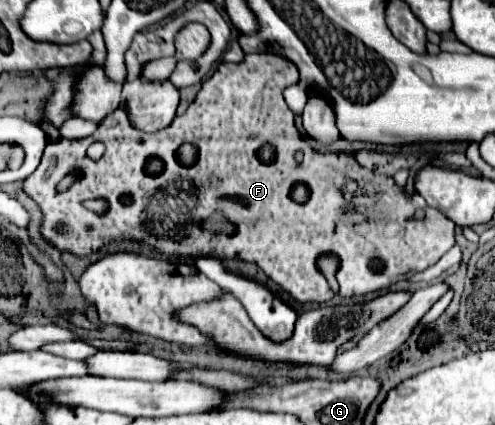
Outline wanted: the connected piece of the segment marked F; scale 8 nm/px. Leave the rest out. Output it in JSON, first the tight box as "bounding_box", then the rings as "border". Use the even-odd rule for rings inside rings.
{"bounding_box":[22,51,456,303],"border":[[[262,51],[262,53],[248,53],[248,55],[246,55],[246,57],[244,57],[244,61],[242,61],[242,63],[224,63],[224,61],[222,61],[222,63],[220,63],[220,65],[218,65],[218,69],[216,69],[216,71],[214,71],[214,75],[212,75],[212,77],[210,77],[210,79],[208,79],[208,81],[204,81],[204,83],[202,83],[202,89],[200,89],[200,93],[198,93],[198,95],[196,95],[196,99],[194,99],[194,101],[192,101],[192,103],[190,103],[190,107],[188,107],[188,109],[186,109],[186,113],[184,113],[184,115],[176,115],[176,117],[174,117],[174,121],[172,121],[172,123],[170,123],[170,125],[168,125],[168,127],[164,127],[164,129],[162,129],[162,131],[156,131],[156,133],[140,133],[140,131],[138,131],[138,129],[134,129],[134,127],[132,127],[132,123],[130,123],[130,121],[128,121],[128,115],[126,115],[126,111],[124,111],[124,109],[122,109],[122,107],[118,107],[118,109],[116,109],[116,111],[112,111],[112,113],[110,113],[110,115],[108,115],[108,117],[104,117],[104,121],[100,121],[100,123],[98,123],[98,129],[96,129],[96,131],[94,131],[94,133],[92,133],[92,135],[90,135],[90,137],[84,137],[84,139],[78,139],[78,141],[68,141],[68,139],[60,139],[60,141],[58,141],[58,143],[48,143],[48,145],[46,145],[46,149],[44,149],[44,155],[42,155],[42,159],[40,159],[40,165],[38,165],[38,169],[36,169],[36,171],[34,171],[34,173],[32,173],[32,175],[30,175],[30,177],[26,177],[26,179],[24,179],[24,181],[22,181],[22,191],[24,191],[24,193],[26,193],[26,195],[28,195],[28,197],[32,197],[32,199],[34,199],[34,201],[36,201],[36,203],[38,203],[38,207],[40,207],[40,211],[42,211],[42,223],[40,223],[40,233],[42,233],[42,239],[44,239],[44,241],[46,241],[46,243],[50,243],[50,245],[52,245],[52,247],[58,247],[58,249],[60,249],[60,251],[62,251],[62,253],[74,253],[74,255],[76,255],[76,257],[86,257],[86,255],[92,255],[92,253],[96,253],[96,251],[98,251],[98,249],[102,249],[102,247],[104,247],[104,245],[108,245],[108,243],[112,243],[112,241],[128,241],[128,239],[130,239],[130,241],[140,241],[140,243],[144,243],[144,245],[150,245],[150,247],[152,247],[152,249],[154,249],[154,251],[156,251],[156,253],[158,253],[158,255],[162,255],[162,257],[170,257],[170,259],[172,259],[172,257],[192,257],[192,259],[196,259],[196,257],[218,257],[218,259],[242,259],[242,261],[252,261],[252,263],[256,263],[256,265],[258,265],[258,267],[260,267],[260,269],[262,269],[262,271],[264,271],[264,273],[266,273],[266,275],[268,275],[268,279],[272,279],[272,281],[274,281],[274,283],[276,283],[276,285],[278,285],[278,287],[282,287],[282,289],[284,289],[284,291],[288,291],[288,293],[290,293],[290,295],[292,295],[292,297],[294,297],[294,299],[296,299],[296,301],[300,301],[300,303],[326,303],[326,301],[330,301],[330,299],[332,299],[332,297],[334,297],[334,291],[332,291],[332,289],[330,289],[330,285],[328,285],[328,281],[326,281],[326,279],[324,279],[324,277],[320,277],[320,269],[318,269],[318,263],[316,263],[316,261],[318,261],[318,257],[322,257],[322,255],[328,255],[328,253],[332,253],[332,255],[336,255],[336,257],[338,257],[338,261],[340,261],[340,263],[338,263],[338,271],[336,271],[336,281],[338,281],[338,285],[340,285],[340,295],[342,295],[342,297],[358,297],[358,295],[366,295],[366,293],[372,293],[372,291],[378,291],[378,289],[384,289],[384,287],[388,287],[388,285],[392,285],[392,283],[396,283],[396,281],[398,281],[398,279],[400,279],[400,277],[404,277],[404,275],[408,275],[408,273],[418,273],[418,271],[424,271],[424,269],[426,269],[426,267],[430,267],[430,265],[434,265],[434,263],[436,263],[436,261],[438,261],[438,259],[440,259],[440,257],[442,257],[442,255],[444,255],[444,253],[446,253],[446,251],[448,251],[448,249],[450,249],[450,247],[452,247],[452,245],[454,245],[454,243],[456,243],[456,241],[454,241],[454,227],[456,227],[456,225],[454,225],[454,223],[452,223],[452,221],[450,221],[450,219],[448,219],[448,217],[444,217],[444,213],[440,213],[440,211],[438,211],[438,209],[434,209],[434,207],[430,207],[430,205],[428,205],[428,203],[426,203],[426,201],[424,201],[424,199],[422,199],[422,197],[420,197],[420,195],[418,195],[418,193],[414,193],[414,195],[406,195],[406,193],[404,193],[404,191],[402,191],[402,189],[398,189],[398,187],[396,187],[396,185],[394,185],[394,181],[392,181],[392,177],[388,177],[388,175],[374,175],[374,173],[372,173],[372,171],[368,171],[368,169],[362,169],[362,167],[360,167],[360,165],[358,165],[358,163],[356,163],[356,161],[354,161],[354,157],[352,157],[352,155],[346,155],[346,153],[330,153],[330,151],[328,151],[328,153],[324,153],[324,151],[314,151],[314,149],[310,149],[310,141],[308,141],[308,139],[306,139],[306,137],[300,137],[300,133],[298,133],[298,131],[296,131],[296,129],[294,129],[294,113],[292,113],[292,111],[290,111],[290,109],[288,109],[288,105],[286,105],[286,101],[284,101],[284,97],[282,97],[282,91],[284,91],[284,89],[286,89],[286,87],[290,87],[290,85],[292,85],[292,81],[290,81],[290,79],[296,79],[296,73],[298,73],[298,69],[296,69],[296,65],[292,65],[292,63],[290,63],[290,61],[288,61],[288,59],[286,59],[286,57],[282,57],[282,55],[276,55],[276,53],[270,53],[270,51]],[[94,141],[102,141],[102,143],[104,143],[104,145],[106,145],[106,151],[104,151],[104,155],[102,155],[102,157],[100,157],[100,159],[98,159],[98,161],[96,161],[96,163],[94,163],[94,161],[92,161],[92,159],[90,159],[90,157],[88,157],[88,155],[86,155],[86,149],[88,149],[88,145],[92,145],[92,143],[94,143]],[[182,143],[192,143],[192,145],[196,145],[196,147],[198,147],[198,157],[196,157],[196,163],[194,163],[194,165],[182,165],[182,163],[180,163],[180,161],[178,161],[178,157],[174,157],[174,155],[176,155],[176,151],[178,151],[178,147],[180,147],[180,145],[182,145]],[[262,145],[274,145],[274,147],[276,147],[276,149],[274,149],[274,159],[272,159],[272,161],[268,161],[268,163],[264,163],[264,159],[262,159],[262,157],[260,157],[260,149],[262,149]],[[150,159],[160,159],[160,161],[162,161],[162,163],[164,163],[164,169],[162,169],[162,173],[160,173],[160,175],[144,175],[144,167],[146,167],[146,163],[148,163],[148,161],[150,161]],[[72,171],[80,171],[80,177],[78,177],[78,179],[76,179],[76,181],[74,181],[74,183],[72,183],[72,185],[70,185],[70,187],[68,187],[68,191],[66,191],[66,193],[60,193],[60,191],[58,191],[58,189],[56,189],[56,185],[58,185],[58,183],[60,183],[60,179],[62,179],[62,177],[66,177],[66,175],[68,175],[68,173],[72,173]],[[124,197],[130,197],[130,203],[124,203],[124,201],[122,201],[122,199],[124,199]],[[86,199],[104,199],[104,201],[106,201],[106,203],[108,203],[108,209],[106,209],[106,211],[104,211],[104,213],[102,213],[102,215],[96,215],[96,213],[92,213],[92,211],[88,211],[88,209],[84,209],[84,205],[82,205],[82,201],[86,201]],[[214,211],[220,211],[220,213],[222,213],[222,215],[224,215],[224,217],[226,217],[226,219],[228,219],[228,221],[230,221],[230,223],[232,223],[232,225],[234,225],[234,227],[232,227],[232,231],[230,231],[230,227],[222,227],[222,229],[206,229],[206,227],[204,227],[204,221],[206,221],[206,219],[208,219],[208,217],[210,217],[210,215],[212,215],[212,213],[214,213]],[[380,225],[384,225],[384,227],[392,227],[392,229],[396,229],[396,233],[392,233],[392,237],[396,237],[396,257],[386,257],[386,259],[384,259],[384,273],[382,273],[382,271],[378,271],[378,273],[376,273],[376,271],[372,271],[372,269],[370,269],[370,261],[372,261],[372,259],[376,259],[376,243],[374,243],[374,239],[372,239],[372,237],[376,237],[376,229],[380,229]]]}

